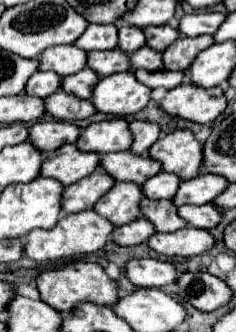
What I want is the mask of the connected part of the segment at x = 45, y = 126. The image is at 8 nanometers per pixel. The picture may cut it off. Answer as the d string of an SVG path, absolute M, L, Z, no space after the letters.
M38 121L28 129L28 139L40 153L50 153L58 145L74 143L78 133L80 129L66 121Z

